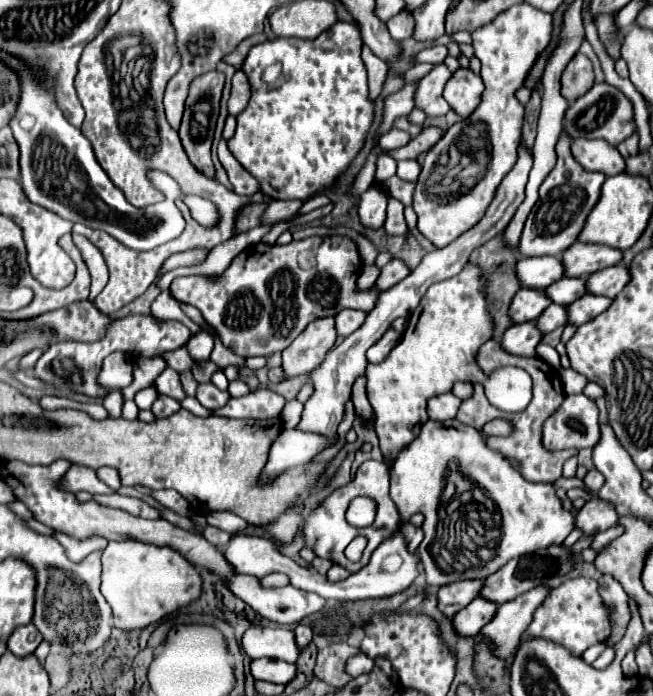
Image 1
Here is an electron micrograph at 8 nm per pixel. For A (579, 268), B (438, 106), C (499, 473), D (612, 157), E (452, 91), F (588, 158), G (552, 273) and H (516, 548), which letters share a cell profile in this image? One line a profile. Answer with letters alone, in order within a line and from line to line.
A
B
C H
D F
E
G

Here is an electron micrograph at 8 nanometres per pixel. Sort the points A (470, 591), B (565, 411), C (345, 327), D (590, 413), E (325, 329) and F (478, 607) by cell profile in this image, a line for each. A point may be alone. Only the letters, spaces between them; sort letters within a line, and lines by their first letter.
A
B D
C
E
F

